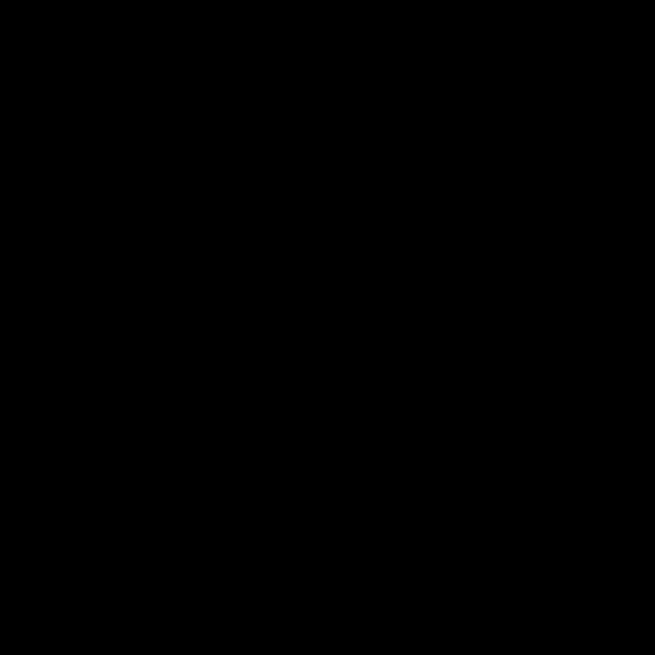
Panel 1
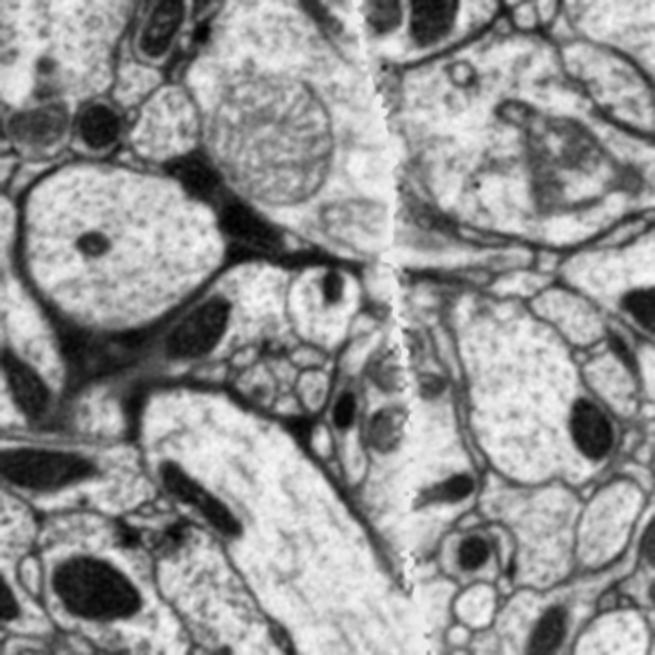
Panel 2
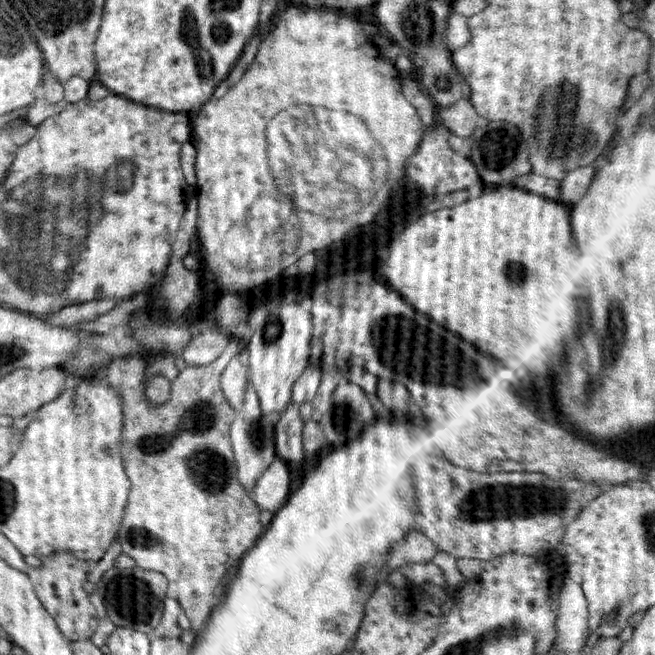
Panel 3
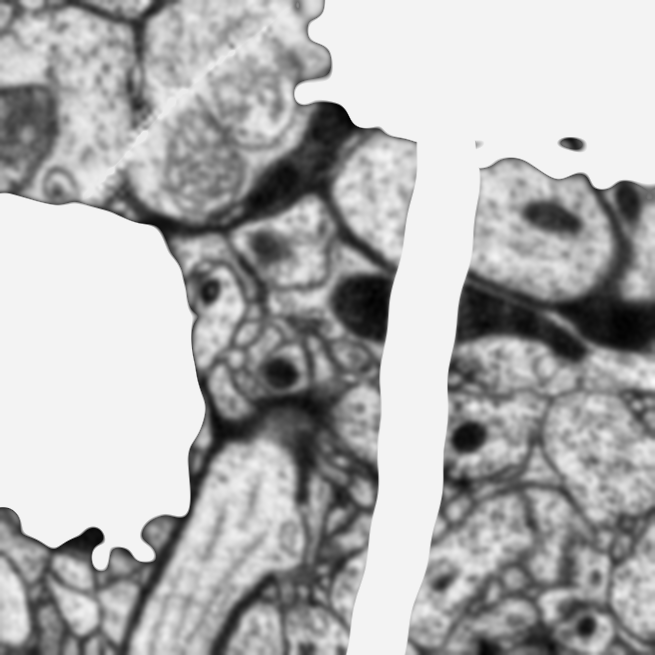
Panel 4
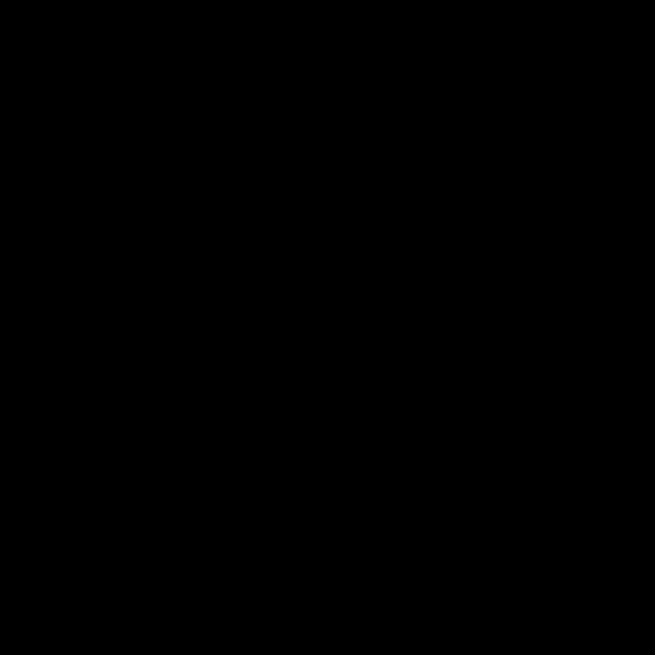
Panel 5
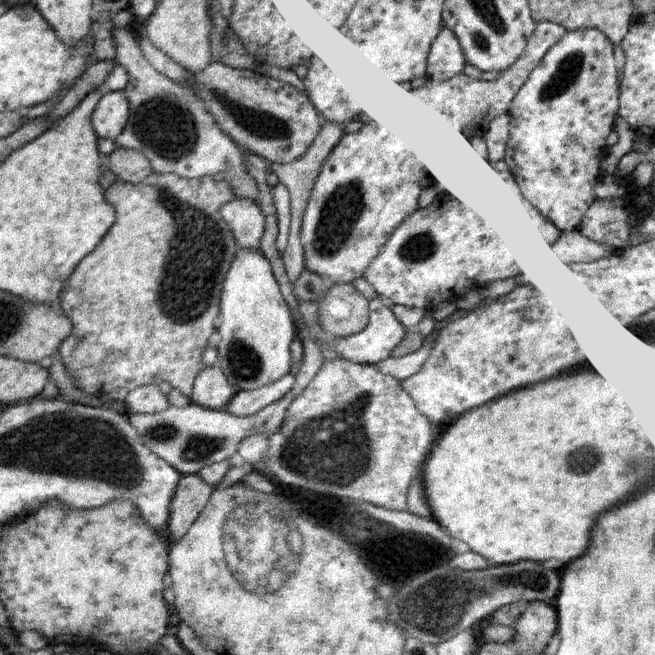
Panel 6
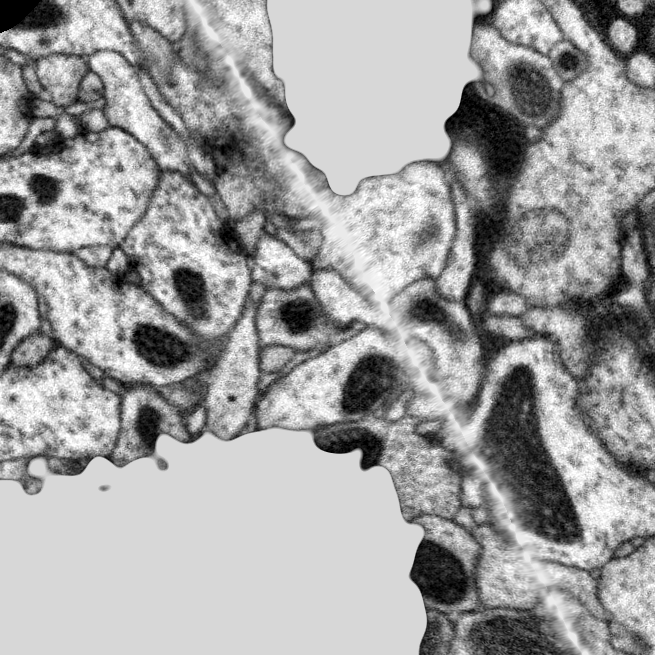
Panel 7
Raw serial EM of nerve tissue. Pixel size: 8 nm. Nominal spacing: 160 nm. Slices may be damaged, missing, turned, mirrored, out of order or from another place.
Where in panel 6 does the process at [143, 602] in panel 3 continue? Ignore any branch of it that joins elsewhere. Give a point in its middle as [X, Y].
[131, 165]

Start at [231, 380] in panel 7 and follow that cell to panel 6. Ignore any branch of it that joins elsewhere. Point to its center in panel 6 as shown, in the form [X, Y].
[164, 120]

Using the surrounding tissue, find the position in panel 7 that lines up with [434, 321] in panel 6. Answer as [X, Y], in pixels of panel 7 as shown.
[249, 230]

